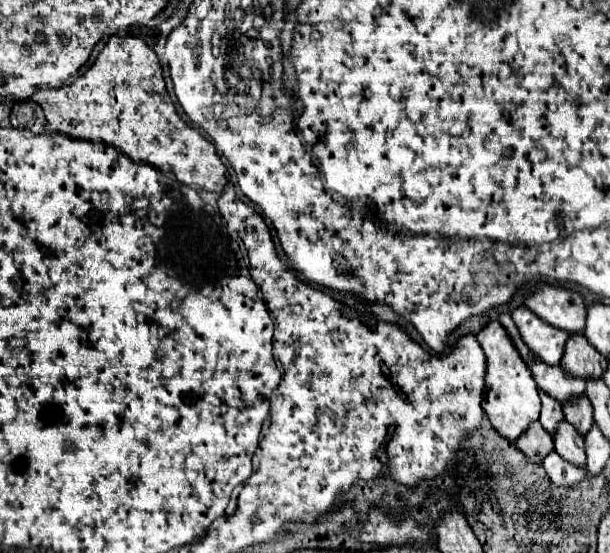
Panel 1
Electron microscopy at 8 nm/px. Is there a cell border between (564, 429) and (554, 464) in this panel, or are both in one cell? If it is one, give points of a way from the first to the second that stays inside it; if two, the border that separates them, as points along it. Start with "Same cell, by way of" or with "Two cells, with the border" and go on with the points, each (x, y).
Two cells, with the border (555, 451), (557, 452), (557, 454), (559, 454), (559, 456), (561, 456), (561, 458), (564, 458), (567, 462), (573, 463), (577, 466), (586, 467)

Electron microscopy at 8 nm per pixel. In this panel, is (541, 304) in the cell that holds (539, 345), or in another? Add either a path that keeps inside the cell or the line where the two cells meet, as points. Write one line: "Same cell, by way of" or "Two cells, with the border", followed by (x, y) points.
Two cells, with the border (524, 304), (542, 321), (559, 330), (564, 330), (564, 333), (571, 336)

